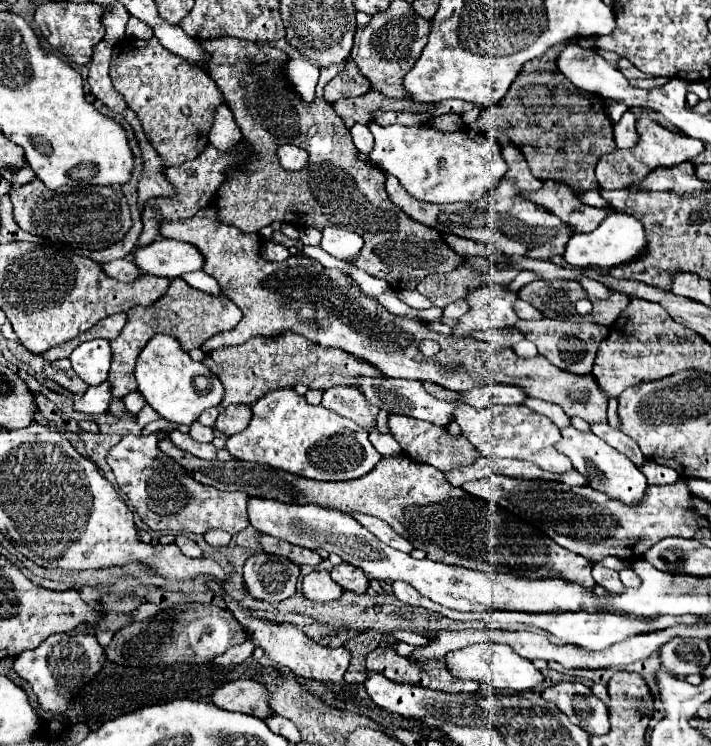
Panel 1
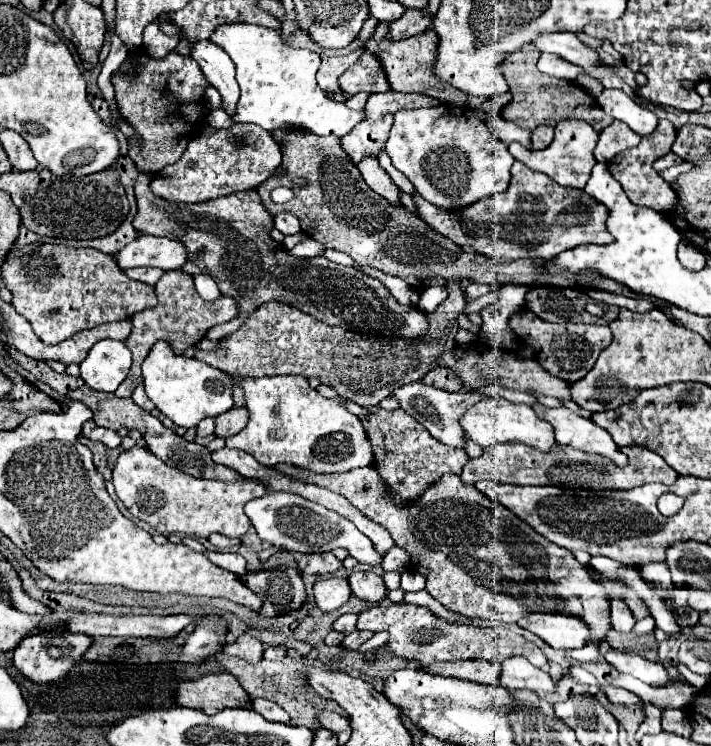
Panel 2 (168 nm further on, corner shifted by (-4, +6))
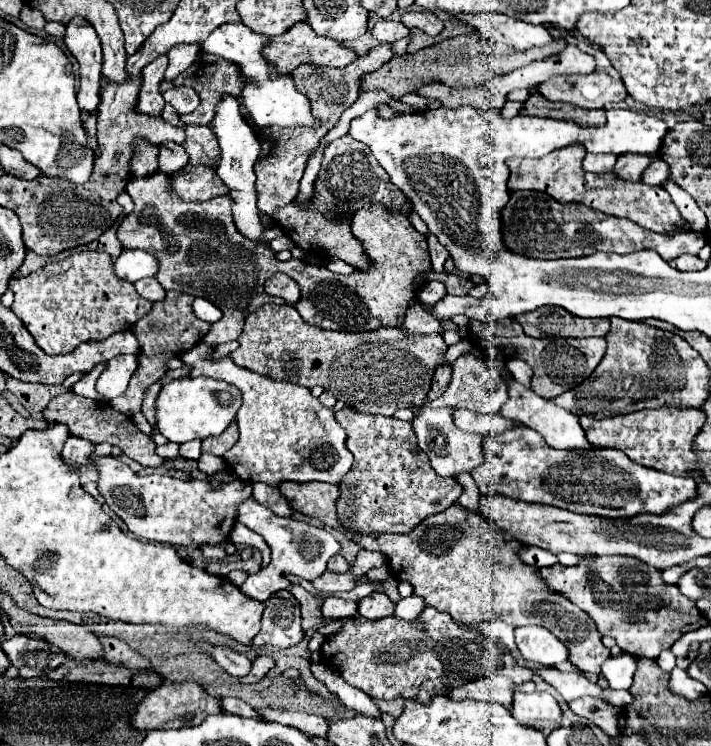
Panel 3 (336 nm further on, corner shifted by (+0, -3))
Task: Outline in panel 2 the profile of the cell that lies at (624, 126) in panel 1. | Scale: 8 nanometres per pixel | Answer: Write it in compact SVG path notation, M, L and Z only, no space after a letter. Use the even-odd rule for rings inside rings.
M615 120L599 134L599 142L597 142L595 152L593 152L595 160L597 162L609 162L619 152L639 144L639 140L641 138L635 132L631 132L631 128L627 128L627 124Z

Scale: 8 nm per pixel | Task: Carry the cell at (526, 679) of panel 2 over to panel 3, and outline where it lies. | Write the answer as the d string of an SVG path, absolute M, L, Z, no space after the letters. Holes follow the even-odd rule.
M515 691L511 715L515 717L515 721L523 725L535 725L539 719L547 719L555 723L561 721L561 709L555 697L541 691L533 691L533 693Z

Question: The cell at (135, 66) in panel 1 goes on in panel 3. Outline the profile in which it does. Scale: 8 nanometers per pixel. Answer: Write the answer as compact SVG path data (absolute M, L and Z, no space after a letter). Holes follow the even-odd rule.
M137 137L135 143L133 143L133 155L131 155L131 161L129 161L129 171L131 171L131 177L133 179L139 179L139 177L147 177L147 175L153 175L157 173L157 165L159 165L159 147L145 141L143 137Z

